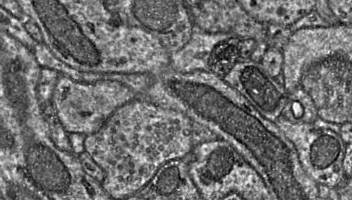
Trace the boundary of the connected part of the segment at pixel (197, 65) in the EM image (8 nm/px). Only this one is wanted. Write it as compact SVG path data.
M194 24L193 33L189 42L180 50L171 54L170 65L179 73L191 73L194 71L209 71L210 56L214 48L232 38L235 35L229 33L207 33Z

